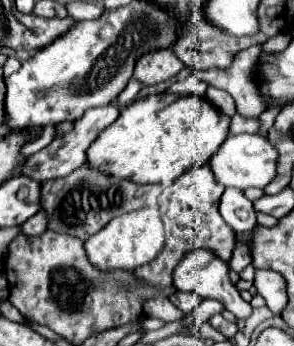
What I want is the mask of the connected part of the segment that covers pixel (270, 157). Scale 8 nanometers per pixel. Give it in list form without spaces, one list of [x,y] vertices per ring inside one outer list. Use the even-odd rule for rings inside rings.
[[[239,134],[239,136],[229,136],[215,156],[211,156],[209,166],[213,170],[215,182],[225,186],[225,188],[265,188],[273,178],[275,178],[275,162],[277,162],[277,150],[263,140],[263,136],[257,134]]]

